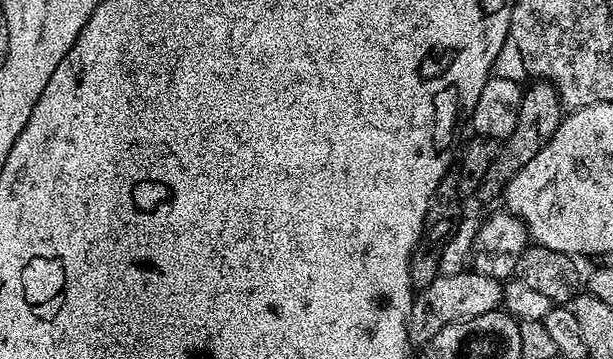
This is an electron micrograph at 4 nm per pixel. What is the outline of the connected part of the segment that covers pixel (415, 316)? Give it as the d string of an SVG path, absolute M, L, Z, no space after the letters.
M473 271L460 274L441 274L435 281L417 290L412 311L410 312L410 340L414 343L425 343L436 335L436 331L449 328L457 321L466 321L469 317L484 315L499 308L502 303L502 285L499 278L480 275Z

